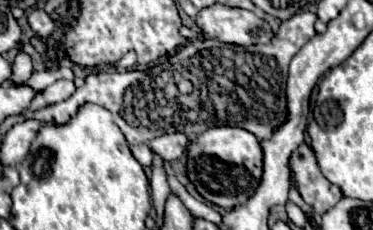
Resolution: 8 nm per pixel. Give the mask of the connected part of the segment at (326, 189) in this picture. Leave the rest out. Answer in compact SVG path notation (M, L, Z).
M302 142L292 152L288 166L290 184L298 188L304 202L314 208L314 214L326 214L328 210L332 210L332 206L336 206L340 198L344 198L340 186L328 182L324 174L320 174L316 156L312 154L312 148L306 142Z

